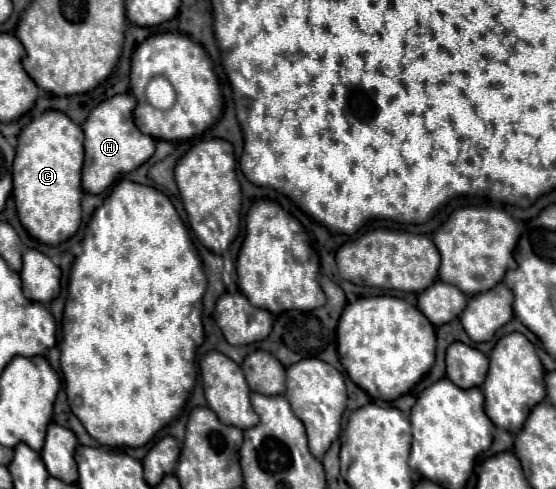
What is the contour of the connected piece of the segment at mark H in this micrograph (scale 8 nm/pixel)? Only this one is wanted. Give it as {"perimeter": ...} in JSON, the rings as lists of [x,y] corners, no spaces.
{"perimeter":[[[129,93],[115,95],[99,103],[83,123],[85,131],[85,165],[83,165],[83,189],[99,195],[109,189],[125,173],[143,165],[155,151],[155,139],[139,133],[133,121],[133,109],[137,101]]]}

